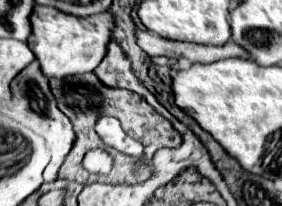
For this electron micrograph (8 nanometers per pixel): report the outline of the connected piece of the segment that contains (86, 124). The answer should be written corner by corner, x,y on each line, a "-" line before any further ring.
84,73
84,75
74,75
74,77
64,77
64,79
50,79
50,89
58,101
58,109
70,117
72,125
74,125
74,145
70,149
70,153
66,155
66,161
62,163
62,169
58,171
60,179
68,179
68,181
78,181
82,185
90,185
96,181
102,181
100,175
92,175
82,167
82,159
88,151
92,149
104,149
106,153
110,153
112,157
118,155
118,151
114,151
112,147
106,147
102,143
102,139
96,135
94,125
100,117
104,115
112,115
122,123
122,129
132,135
136,141
140,141
144,145
144,157
152,157
152,153
160,147
178,147
180,145
180,135
178,131
160,115
156,115
136,93
126,91
126,89
110,89
104,83
98,81
98,77
94,73

